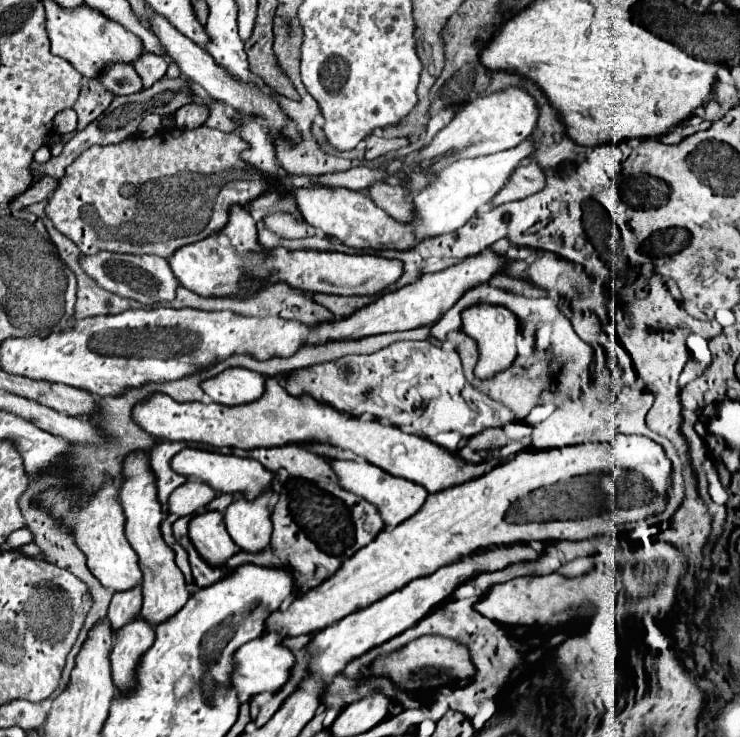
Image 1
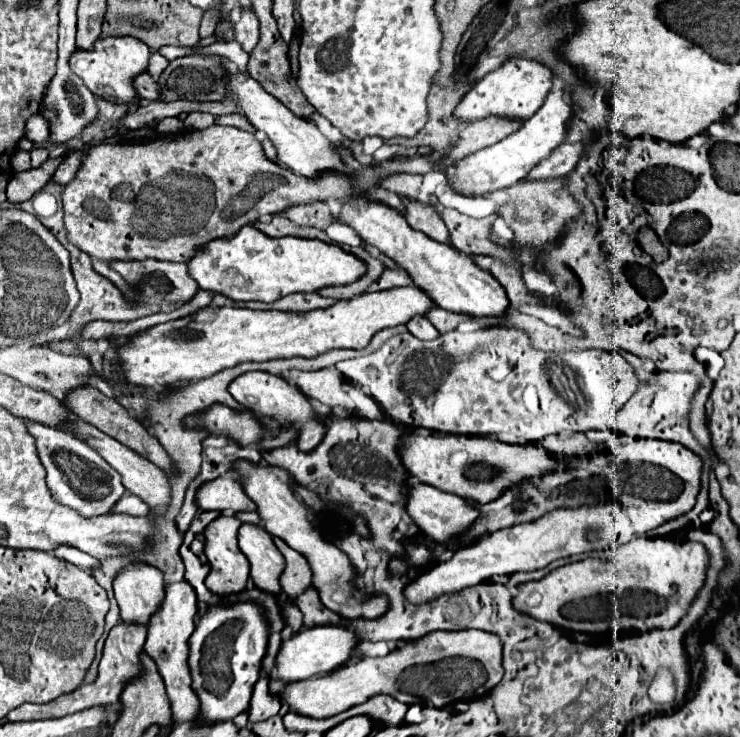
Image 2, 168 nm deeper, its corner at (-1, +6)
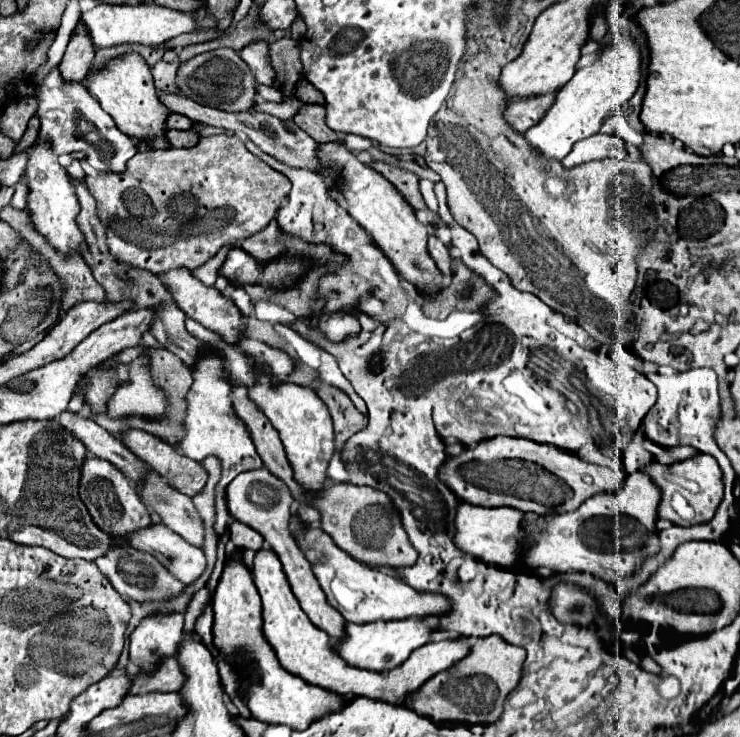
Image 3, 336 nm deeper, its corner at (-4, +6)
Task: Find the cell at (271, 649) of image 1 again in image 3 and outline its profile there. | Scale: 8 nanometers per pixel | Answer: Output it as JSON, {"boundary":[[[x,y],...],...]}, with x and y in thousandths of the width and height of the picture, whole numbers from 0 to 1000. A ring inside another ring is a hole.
{"boundary":[[[514,841],[514,844],[497,844],[497,847],[468,847],[468,866],[459,868],[454,877],[457,887],[476,904],[481,906],[495,906],[495,909],[527,909],[535,901],[543,901],[557,882],[584,871],[584,860],[592,855],[592,844],[584,841]]]}

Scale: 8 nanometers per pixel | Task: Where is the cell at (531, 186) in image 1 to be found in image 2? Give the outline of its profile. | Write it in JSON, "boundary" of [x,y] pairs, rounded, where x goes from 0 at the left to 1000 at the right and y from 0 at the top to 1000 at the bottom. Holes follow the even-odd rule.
{"boundary":[[[761,193],[758,201],[753,201],[750,206],[745,206],[745,212],[739,212],[739,217],[734,217],[734,223],[726,223],[718,231],[718,239],[712,239],[712,244],[742,244],[766,239],[780,225],[785,209],[788,209],[785,193],[780,195]]]}

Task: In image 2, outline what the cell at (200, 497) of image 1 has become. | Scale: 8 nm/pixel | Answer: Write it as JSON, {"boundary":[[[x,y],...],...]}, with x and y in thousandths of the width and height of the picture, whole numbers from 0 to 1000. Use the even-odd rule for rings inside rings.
{"boundary":[[[301,643],[291,651],[274,654],[264,670],[264,684],[269,687],[269,692],[312,692],[312,697],[320,697],[334,687],[342,689],[342,681],[336,678],[336,673],[331,673],[326,657],[312,643]]]}

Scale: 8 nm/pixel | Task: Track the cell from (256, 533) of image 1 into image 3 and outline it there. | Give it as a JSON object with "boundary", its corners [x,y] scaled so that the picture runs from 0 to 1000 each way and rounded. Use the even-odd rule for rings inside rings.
{"boundary":[[[349,746],[343,757],[343,792],[349,798],[349,806],[354,811],[354,839],[357,839],[357,863],[370,879],[381,906],[389,912],[405,917],[416,928],[441,934],[446,939],[462,942],[465,947],[473,944],[495,944],[500,950],[527,950],[527,955],[549,955],[551,944],[565,939],[565,934],[581,923],[581,917],[589,917],[592,912],[600,912],[603,906],[614,904],[616,898],[627,896],[635,887],[635,874],[627,868],[597,868],[597,871],[581,871],[568,877],[554,887],[549,898],[530,909],[516,912],[500,912],[489,906],[478,906],[457,890],[451,882],[446,863],[435,855],[430,855],[416,836],[408,830],[403,814],[392,803],[392,792],[386,787],[386,779],[381,776],[381,765],[376,763],[376,754],[368,746]]]}

